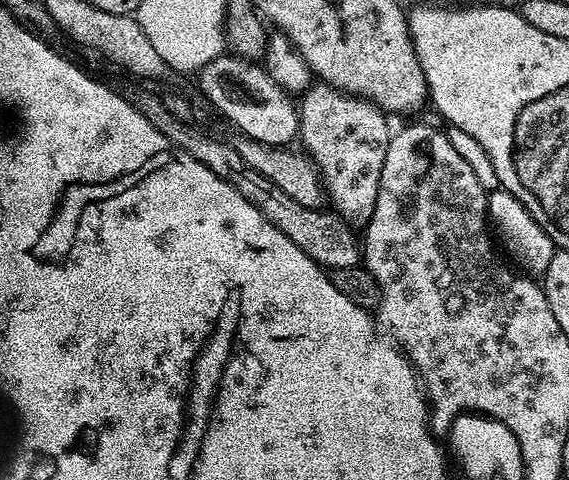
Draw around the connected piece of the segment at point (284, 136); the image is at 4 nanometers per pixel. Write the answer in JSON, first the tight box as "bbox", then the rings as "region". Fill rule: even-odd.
{"bbox":[196,56,299,148],"region":[[[219,56],[196,72],[196,86],[220,113],[249,141],[259,146],[286,148],[298,138],[299,107],[283,94],[265,69],[247,64],[237,57]]]}

